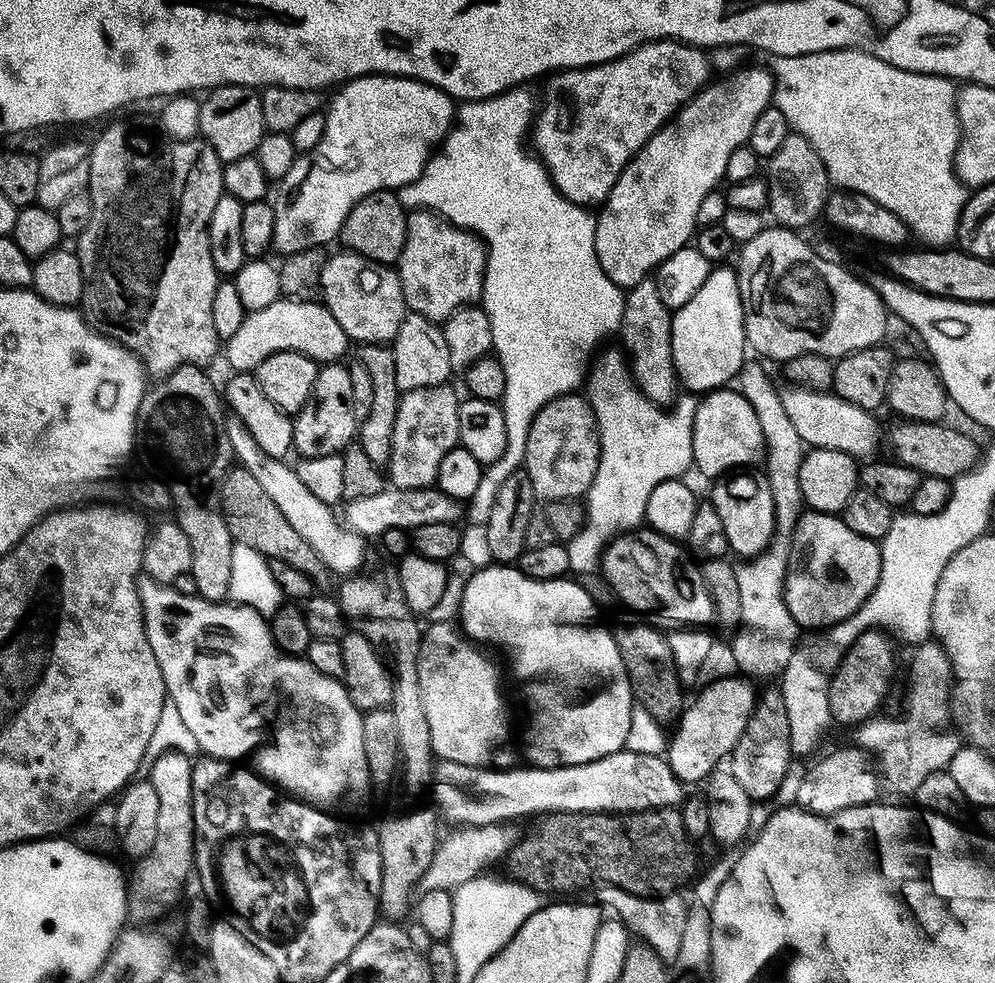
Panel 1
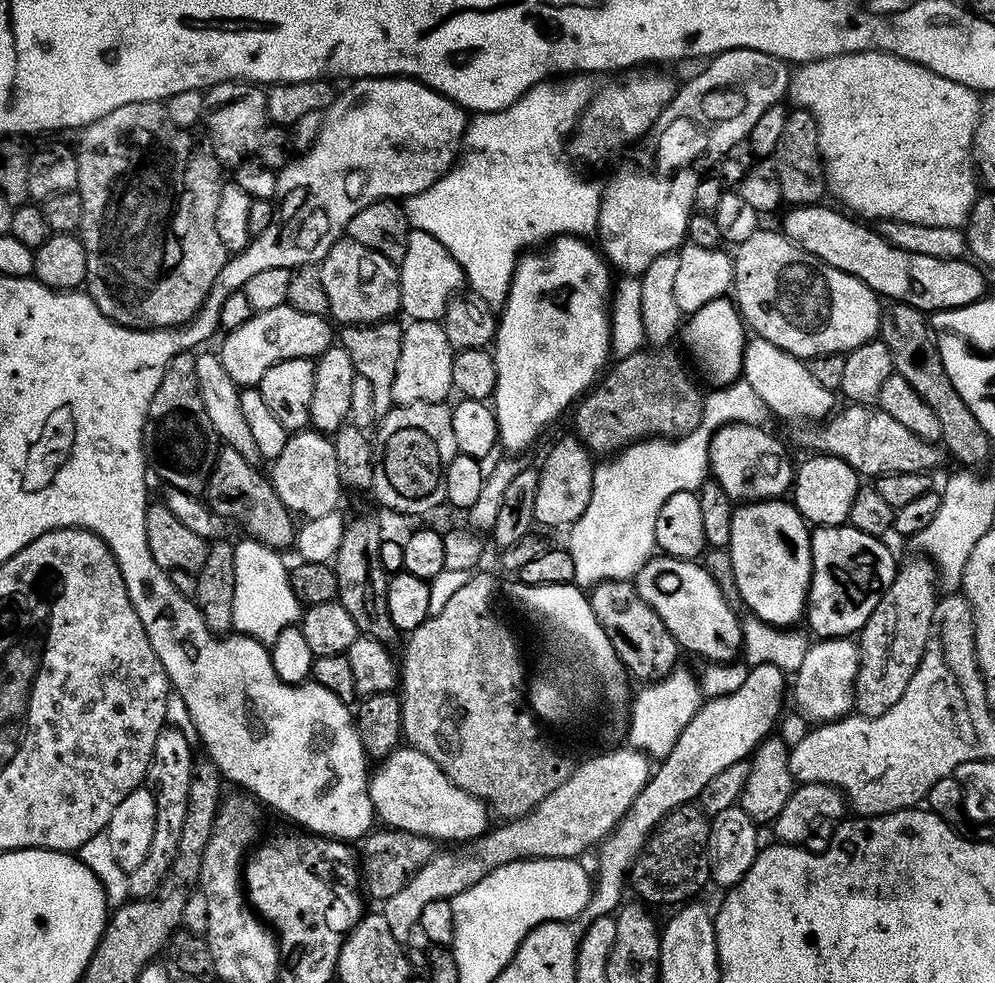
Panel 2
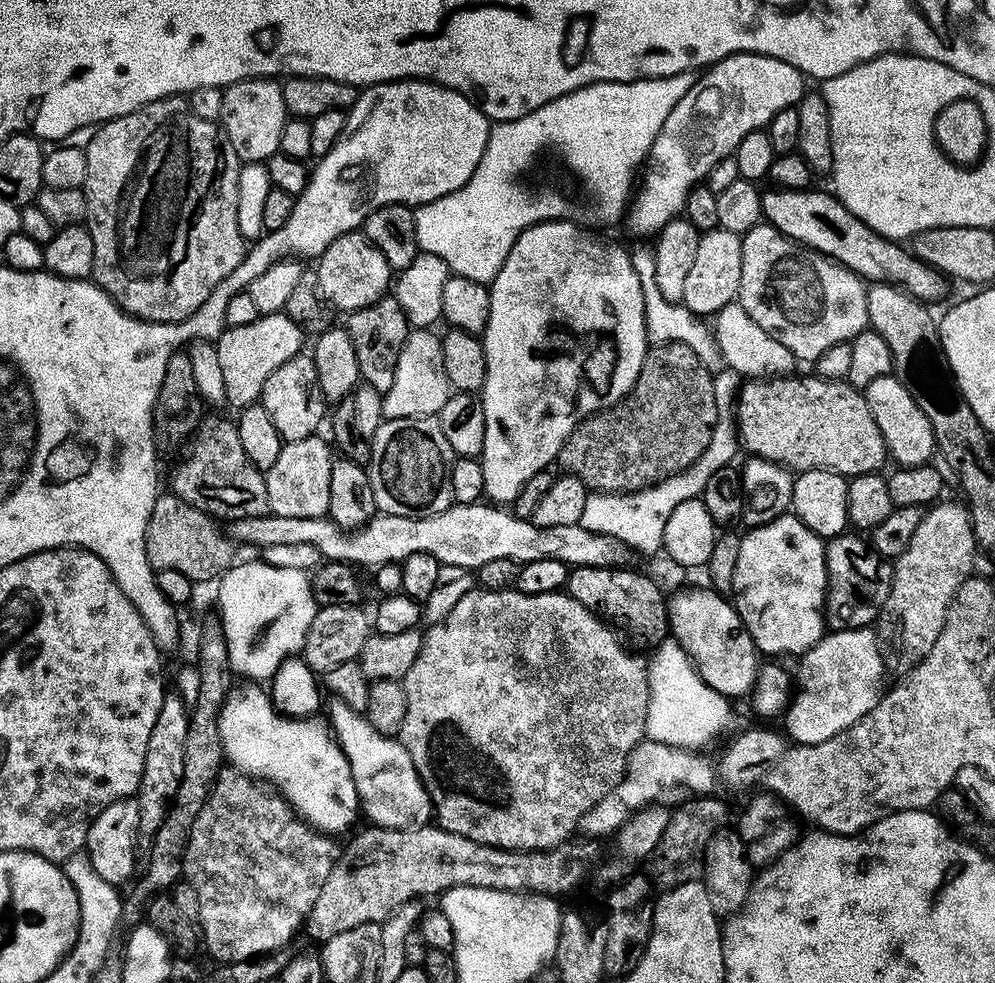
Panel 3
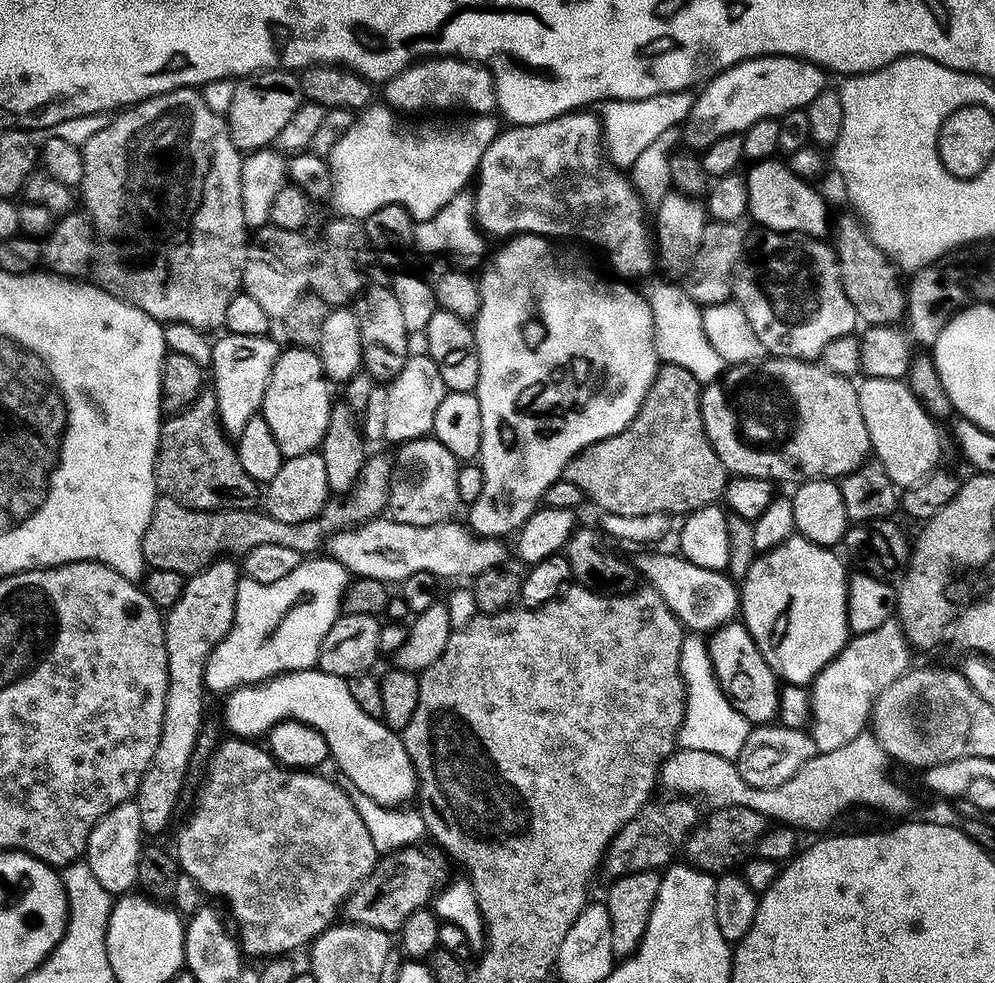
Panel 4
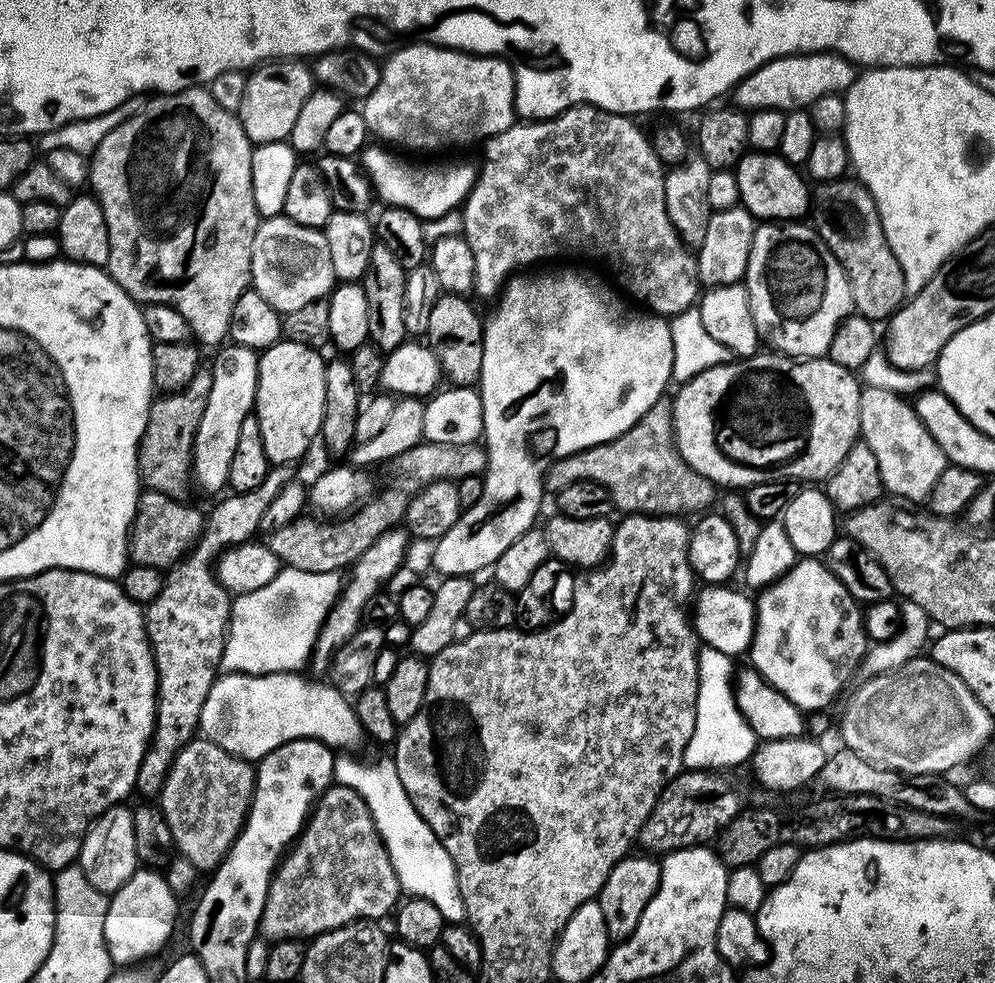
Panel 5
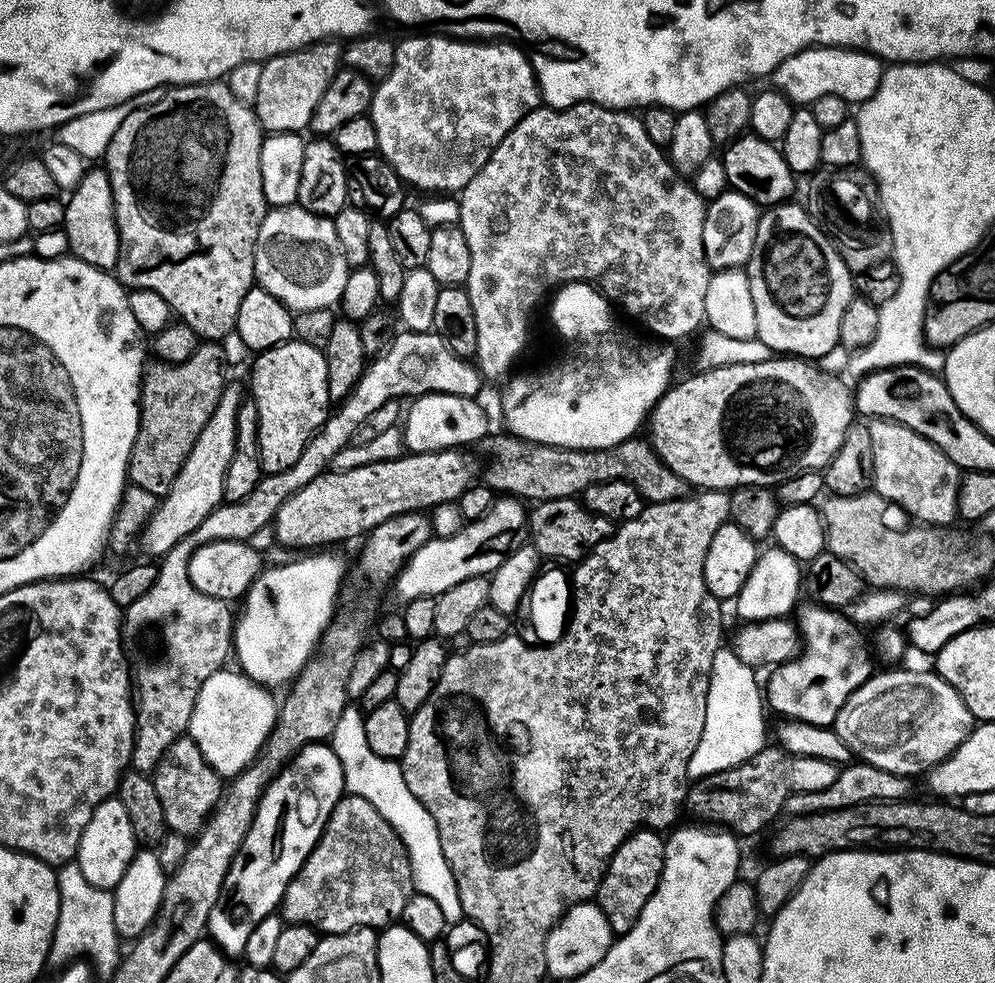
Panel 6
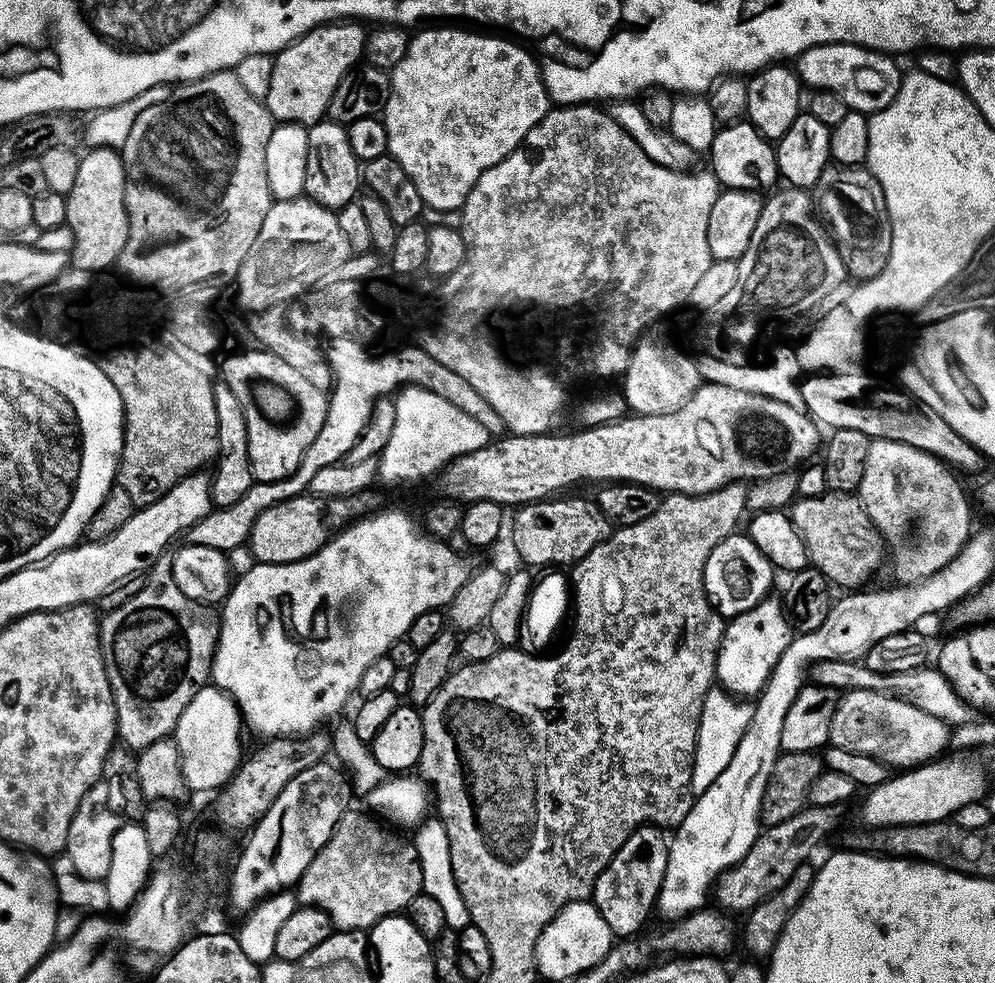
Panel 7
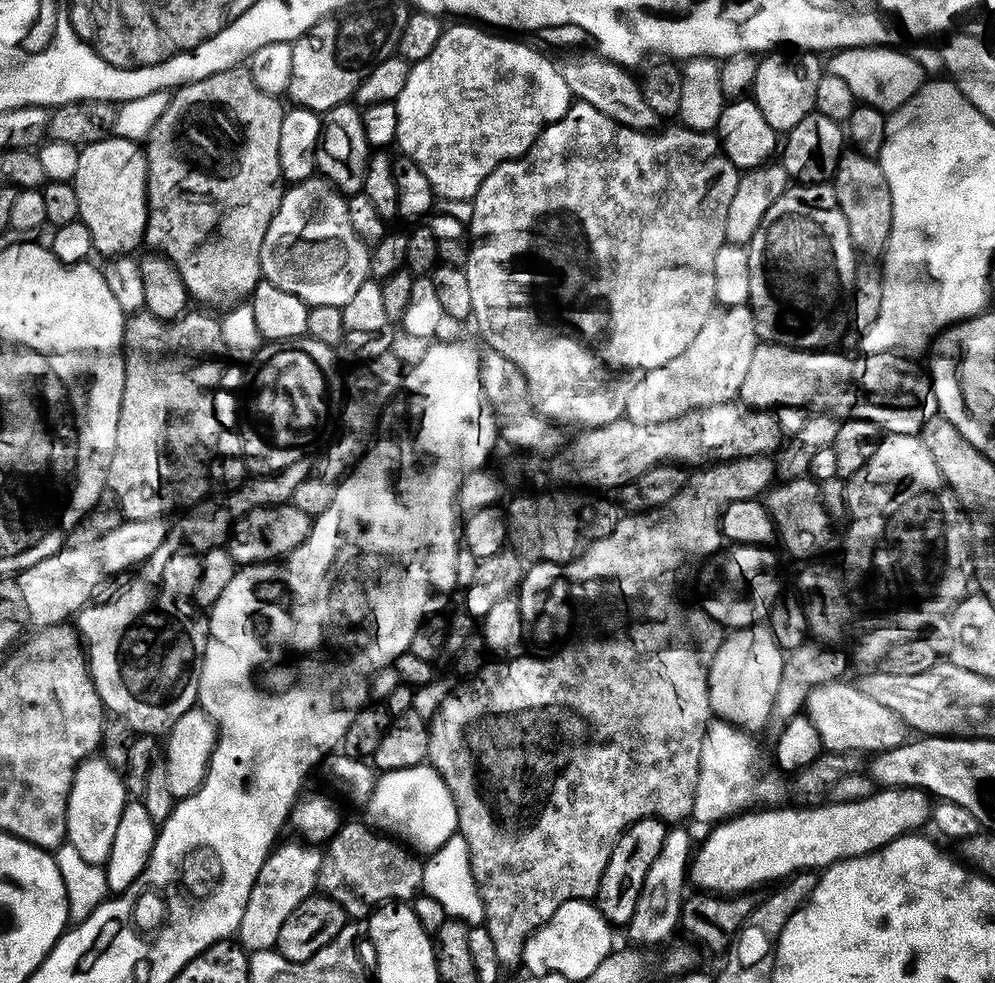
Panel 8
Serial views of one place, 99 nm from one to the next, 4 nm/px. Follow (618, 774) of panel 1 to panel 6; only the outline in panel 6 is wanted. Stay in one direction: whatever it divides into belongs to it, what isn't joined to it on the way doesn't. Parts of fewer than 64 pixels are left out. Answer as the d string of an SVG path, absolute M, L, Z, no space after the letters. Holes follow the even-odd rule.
M221 670L210 674L210 678L202 682L187 730L187 735L191 736L198 750L202 750L202 758L206 758L208 765L222 778L238 775L245 766L251 764L260 755L260 749L267 743L278 717L278 700L268 693L271 691L265 685L256 683L239 670L228 671Z

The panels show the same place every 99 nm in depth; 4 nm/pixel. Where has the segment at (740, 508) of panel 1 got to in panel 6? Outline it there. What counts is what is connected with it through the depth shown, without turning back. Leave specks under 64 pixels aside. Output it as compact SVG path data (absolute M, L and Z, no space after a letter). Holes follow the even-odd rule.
M815 602L806 604L804 609L799 609L798 619L802 651L771 669L768 686L766 682L766 704L782 718L800 720L804 724L813 724L815 728L827 728L835 725L838 710L842 710L846 698L874 675L874 656L869 641L864 641L860 633L863 631L843 611Z

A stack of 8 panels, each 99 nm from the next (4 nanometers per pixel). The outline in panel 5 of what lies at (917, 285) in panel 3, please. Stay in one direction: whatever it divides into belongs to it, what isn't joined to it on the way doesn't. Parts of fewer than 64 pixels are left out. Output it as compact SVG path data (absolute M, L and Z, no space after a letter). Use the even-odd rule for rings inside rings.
M745 152L744 157L736 163L734 169L738 178L738 194L740 204L751 216L755 216L760 222L796 222L810 212L810 184L803 175L799 176L797 169L787 164L778 154L770 152Z

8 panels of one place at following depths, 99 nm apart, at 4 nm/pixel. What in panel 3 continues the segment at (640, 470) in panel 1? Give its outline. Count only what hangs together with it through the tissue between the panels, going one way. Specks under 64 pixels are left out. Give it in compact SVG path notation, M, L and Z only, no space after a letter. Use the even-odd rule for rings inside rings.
M725 367L714 376L714 398L716 399L716 424L712 428L710 446L696 461L677 476L667 476L647 488L639 488L627 494L589 494L586 498L586 510L582 510L580 525L588 531L600 535L612 535L626 544L633 553L660 552L664 543L666 518L670 518L675 507L681 502L697 499L703 493L710 474L729 467L738 452L738 433L736 421L730 409L735 405L736 397L742 387L742 377L734 369Z

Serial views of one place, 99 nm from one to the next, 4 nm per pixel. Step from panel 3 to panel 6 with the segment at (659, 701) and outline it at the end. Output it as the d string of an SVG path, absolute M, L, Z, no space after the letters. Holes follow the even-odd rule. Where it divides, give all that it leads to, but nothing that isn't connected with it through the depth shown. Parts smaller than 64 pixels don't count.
M722 646L714 654L710 686L707 688L706 723L687 766L689 779L704 779L734 768L767 745L764 694L755 674L755 669L744 664L731 647Z

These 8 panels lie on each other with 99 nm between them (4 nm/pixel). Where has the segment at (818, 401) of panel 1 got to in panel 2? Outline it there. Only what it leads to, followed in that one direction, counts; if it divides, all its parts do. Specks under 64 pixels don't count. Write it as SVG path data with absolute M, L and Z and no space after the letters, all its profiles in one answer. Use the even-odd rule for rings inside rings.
M753 335L744 346L744 366L742 378L754 386L754 394L762 398L762 402L767 406L769 413L773 417L781 416L784 420L812 420L808 422L820 422L825 419L837 407L833 389L824 388L814 374L810 374L807 363L799 356L792 356L786 350L766 342L766 338Z

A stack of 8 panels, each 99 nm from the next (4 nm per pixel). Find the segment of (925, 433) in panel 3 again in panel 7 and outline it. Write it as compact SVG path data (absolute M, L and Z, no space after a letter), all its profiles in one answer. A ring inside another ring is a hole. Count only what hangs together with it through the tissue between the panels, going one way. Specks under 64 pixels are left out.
M903 442L891 447L901 464L897 468L883 464L879 451L871 452L858 495L877 528L890 538L890 562L893 574L900 579L897 581L919 582L959 554L974 528L972 512L957 473L945 461Z

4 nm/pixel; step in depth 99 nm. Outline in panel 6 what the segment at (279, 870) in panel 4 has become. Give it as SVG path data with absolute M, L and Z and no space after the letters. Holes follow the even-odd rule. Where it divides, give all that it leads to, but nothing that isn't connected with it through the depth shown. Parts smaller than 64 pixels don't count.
M180 736L164 751L154 779L168 828L179 836L195 837L220 802L222 777L202 758L202 750L198 750L191 736ZM345 794L334 806L319 842L311 848L296 877L288 881L278 909L284 924L305 924L321 934L341 936L355 928L383 930L400 920L414 891L412 867L402 838L366 798Z

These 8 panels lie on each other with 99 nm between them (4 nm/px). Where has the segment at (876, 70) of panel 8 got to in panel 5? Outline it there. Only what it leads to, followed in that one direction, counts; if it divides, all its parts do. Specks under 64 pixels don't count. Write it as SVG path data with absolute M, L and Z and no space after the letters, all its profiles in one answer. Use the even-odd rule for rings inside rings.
M810 52L794 56L779 56L769 64L754 70L734 89L735 103L745 110L777 108L785 114L793 110L804 110L818 98L831 92L843 94L856 81L858 72L852 61L835 52Z

